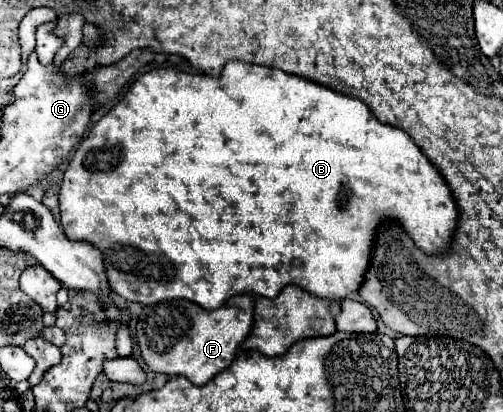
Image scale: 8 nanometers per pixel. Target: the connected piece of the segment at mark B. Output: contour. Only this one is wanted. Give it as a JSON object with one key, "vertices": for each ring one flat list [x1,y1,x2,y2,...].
{"vertices":[[237,60,227,62,219,78,207,74,187,74,171,67,159,67,141,74,125,98,113,106,79,144,63,174,59,208,65,236,69,240,85,240,101,250,109,286,121,298,145,306,177,298,197,302,205,310,217,310,225,300,237,294,275,298,289,284,295,284,317,298,343,300,361,288,365,272,371,264,369,260,373,254,377,228,383,222,395,222,403,226,415,246,425,254,443,254,453,242,459,220,455,198,441,172,403,130,377,122,371,110,353,96,339,94,317,82,285,74,277,68]]}

